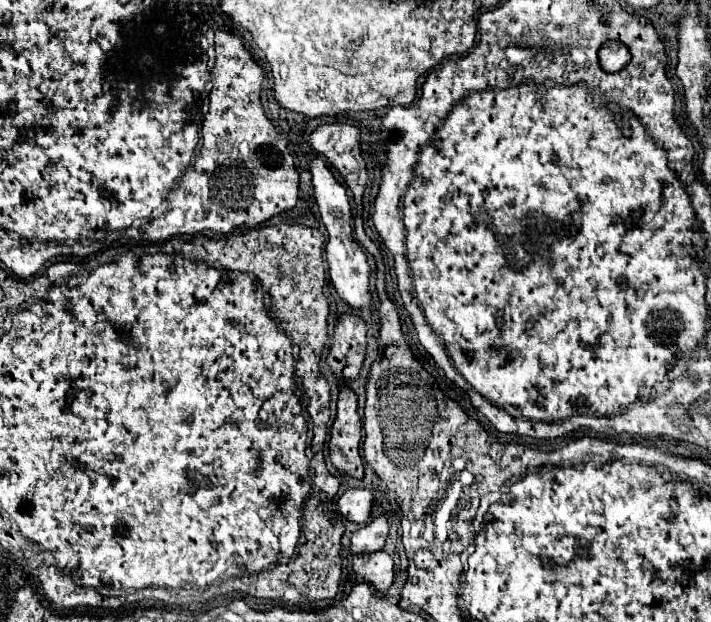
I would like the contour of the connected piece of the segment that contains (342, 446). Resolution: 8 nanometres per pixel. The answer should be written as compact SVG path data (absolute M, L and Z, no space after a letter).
M339 384L339 388L341 392L337 402L337 418L331 426L329 456L341 474L363 480L363 460L359 454L361 418L357 414L357 396L345 384Z

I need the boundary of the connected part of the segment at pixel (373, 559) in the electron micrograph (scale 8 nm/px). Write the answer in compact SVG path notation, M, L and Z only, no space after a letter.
M383 550L353 556L353 572L369 582L377 592L385 592L393 584L393 560Z

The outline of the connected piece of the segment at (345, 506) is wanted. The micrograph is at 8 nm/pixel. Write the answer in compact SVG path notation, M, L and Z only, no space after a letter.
M355 488L355 490L347 490L337 500L337 510L349 522L365 526L371 518L371 504L373 504L373 494L365 488Z

